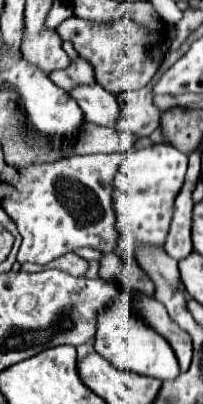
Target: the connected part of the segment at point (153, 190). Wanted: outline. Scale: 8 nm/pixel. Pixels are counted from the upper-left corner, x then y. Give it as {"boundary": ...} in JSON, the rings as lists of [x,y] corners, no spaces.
{"boundary":[[[153,144],[149,148],[141,148],[131,152],[119,166],[115,176],[115,214],[117,214],[117,230],[119,244],[115,252],[121,256],[124,264],[135,261],[130,243],[163,244],[169,222],[173,216],[173,202],[179,194],[187,172],[187,156],[175,150],[169,144]]]}

